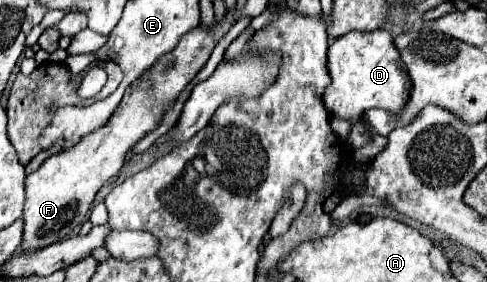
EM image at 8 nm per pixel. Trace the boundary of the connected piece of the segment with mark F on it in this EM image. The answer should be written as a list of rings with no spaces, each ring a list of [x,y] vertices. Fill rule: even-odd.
[[[202,27],[186,33],[174,51],[170,51],[158,65],[152,67],[148,79],[130,87],[112,115],[106,127],[86,135],[78,145],[70,145],[58,155],[50,155],[38,171],[26,177],[26,201],[24,201],[24,235],[22,249],[38,249],[62,241],[76,225],[84,221],[94,195],[98,189],[114,177],[124,165],[126,153],[142,139],[146,133],[154,131],[164,113],[172,109],[180,91],[196,77],[196,73],[206,65],[212,49],[216,47],[214,33]],[[166,59],[172,61],[172,67],[166,67]]]

